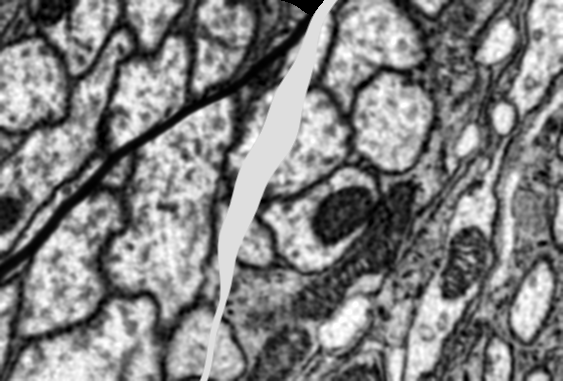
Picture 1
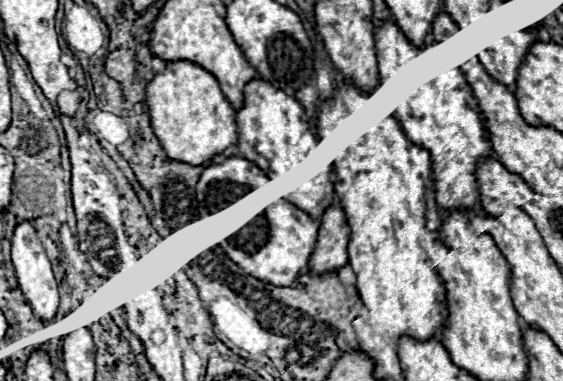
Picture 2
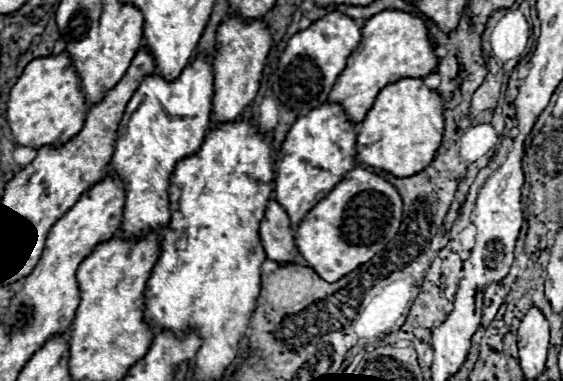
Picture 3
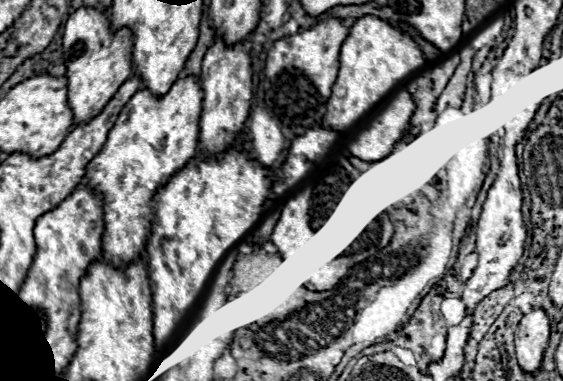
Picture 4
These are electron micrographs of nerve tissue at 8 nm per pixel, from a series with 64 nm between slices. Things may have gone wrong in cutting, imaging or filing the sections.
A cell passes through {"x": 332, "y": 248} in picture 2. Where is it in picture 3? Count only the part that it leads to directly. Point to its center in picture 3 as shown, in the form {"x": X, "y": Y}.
{"x": 277, "y": 234}

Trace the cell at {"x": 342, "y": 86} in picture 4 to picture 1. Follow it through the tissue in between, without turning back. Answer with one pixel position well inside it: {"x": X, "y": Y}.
{"x": 375, "y": 32}

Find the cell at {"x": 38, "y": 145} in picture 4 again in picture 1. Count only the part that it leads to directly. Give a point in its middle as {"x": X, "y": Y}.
{"x": 29, "y": 83}

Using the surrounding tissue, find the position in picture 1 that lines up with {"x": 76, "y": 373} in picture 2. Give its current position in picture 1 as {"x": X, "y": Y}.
{"x": 500, "y": 375}

